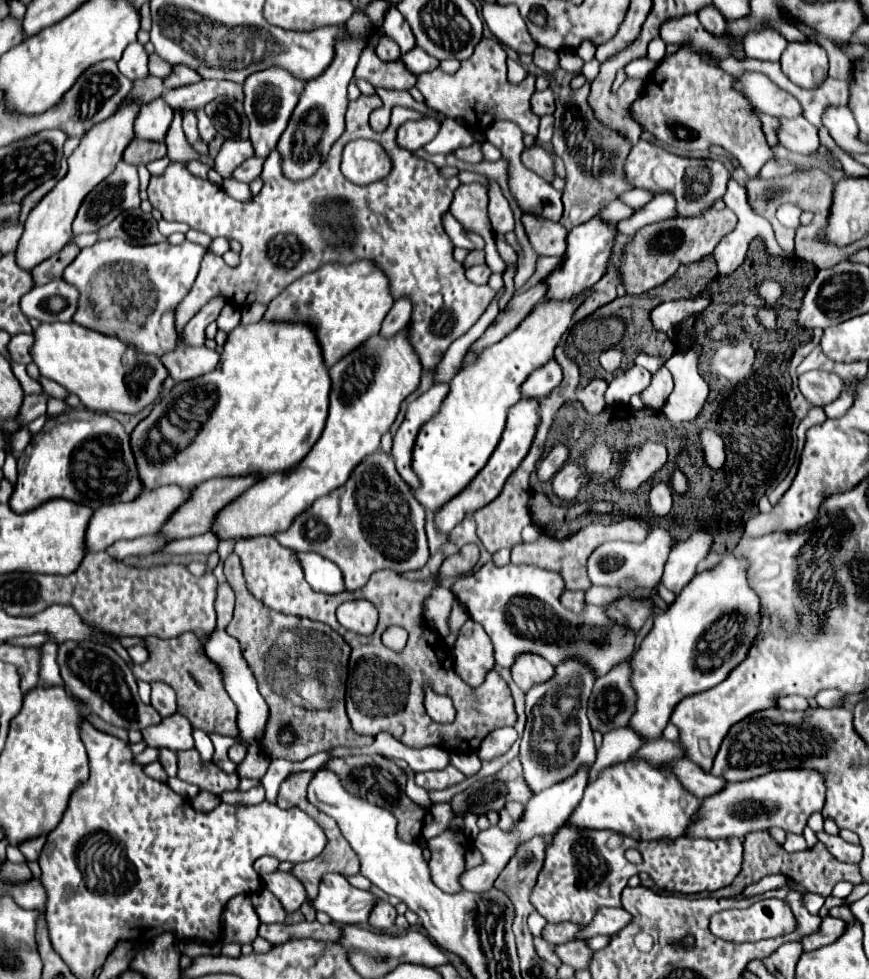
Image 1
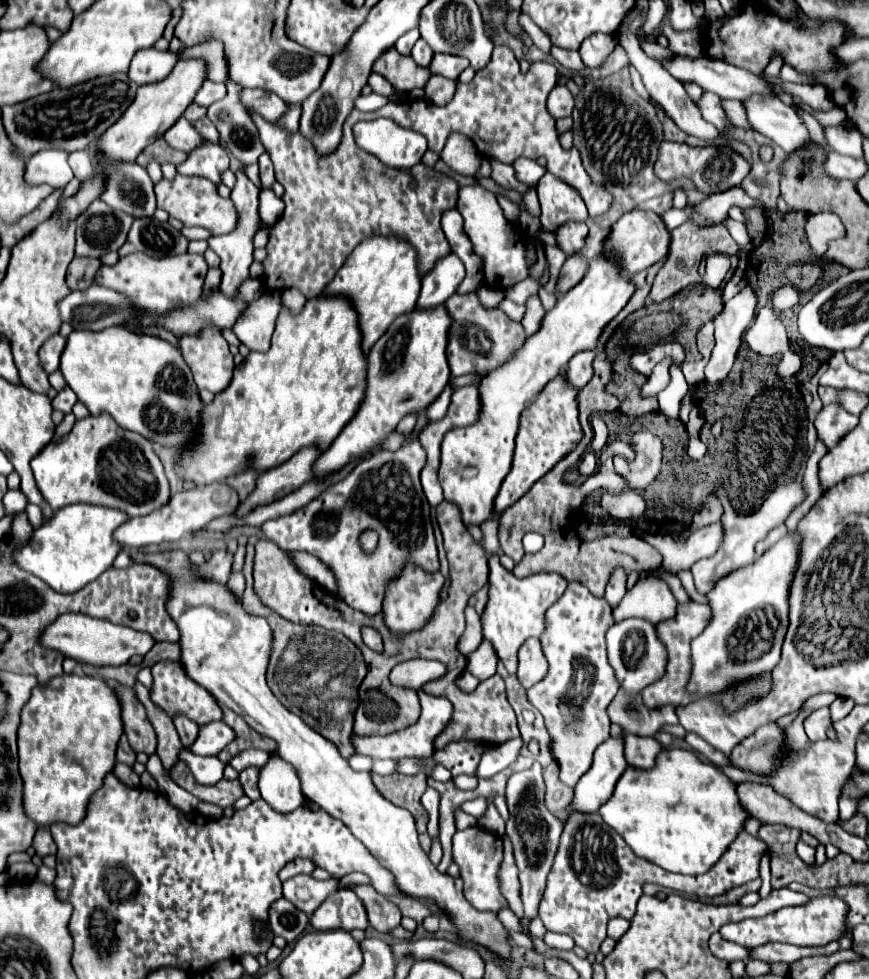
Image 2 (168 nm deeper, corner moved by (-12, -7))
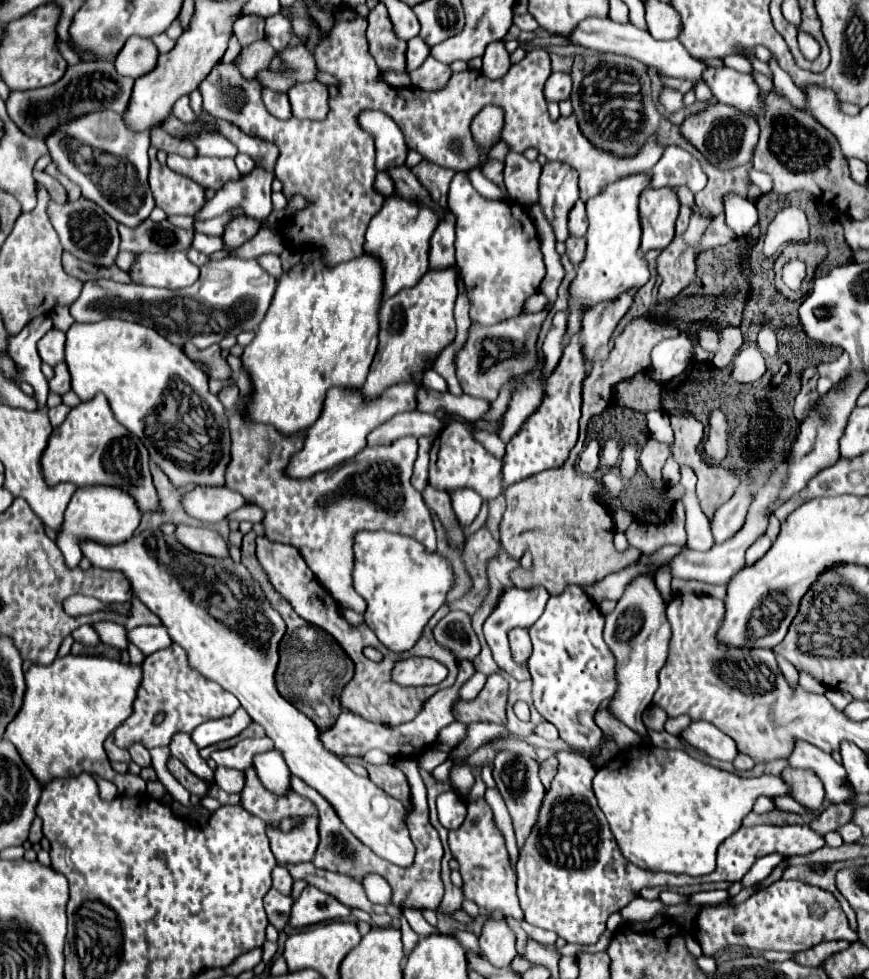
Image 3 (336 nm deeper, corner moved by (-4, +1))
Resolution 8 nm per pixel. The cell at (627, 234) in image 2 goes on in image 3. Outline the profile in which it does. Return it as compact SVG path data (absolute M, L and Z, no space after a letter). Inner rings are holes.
M646 188L640 196L640 222L642 244L640 250L666 248L674 238L680 202L674 188Z

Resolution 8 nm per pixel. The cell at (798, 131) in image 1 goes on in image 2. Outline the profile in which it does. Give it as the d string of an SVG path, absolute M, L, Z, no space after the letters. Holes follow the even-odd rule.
M752 96L744 102L752 128L768 136L786 154L792 154L810 144L810 134L804 120L778 98Z

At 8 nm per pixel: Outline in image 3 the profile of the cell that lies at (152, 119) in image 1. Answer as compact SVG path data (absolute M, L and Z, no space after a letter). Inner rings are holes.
M200 134L190 138L194 146L198 148L200 156L212 156L212 158L234 158L238 154L236 146L228 142L222 134Z

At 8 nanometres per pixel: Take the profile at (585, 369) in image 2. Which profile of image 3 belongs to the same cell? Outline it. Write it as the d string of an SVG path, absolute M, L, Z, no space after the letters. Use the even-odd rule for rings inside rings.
M630 288L630 292L626 292L624 296L612 300L612 302L604 302L604 304L596 304L596 308L590 308L584 314L582 320L582 330L580 330L580 338L582 338L582 346L584 346L584 356L588 362L592 362L596 348L602 344L608 344L614 328L618 326L618 322L622 320L622 316L628 312L628 308L634 302L638 288Z

